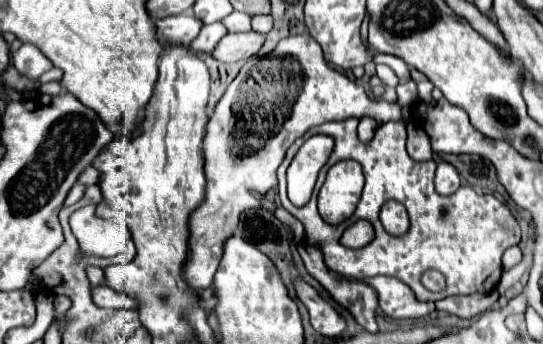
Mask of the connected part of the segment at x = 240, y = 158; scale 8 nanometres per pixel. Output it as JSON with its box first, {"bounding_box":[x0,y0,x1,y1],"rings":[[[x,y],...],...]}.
{"bounding_box":[183,33,403,291],"rings":[[[309,33],[291,35],[277,43],[277,47],[265,57],[253,57],[243,65],[239,75],[233,79],[221,101],[217,103],[205,135],[205,203],[189,215],[189,259],[185,261],[183,275],[185,283],[191,283],[193,291],[207,289],[213,283],[213,275],[219,267],[223,255],[225,239],[235,231],[239,213],[247,209],[261,209],[261,203],[251,191],[265,195],[277,185],[277,167],[281,165],[285,151],[291,143],[301,137],[307,129],[321,125],[325,121],[341,121],[347,117],[361,119],[363,115],[373,117],[379,125],[385,121],[403,121],[403,113],[397,103],[387,103],[383,99],[369,99],[361,85],[349,81],[345,75],[331,69],[321,53],[321,47]]]}

